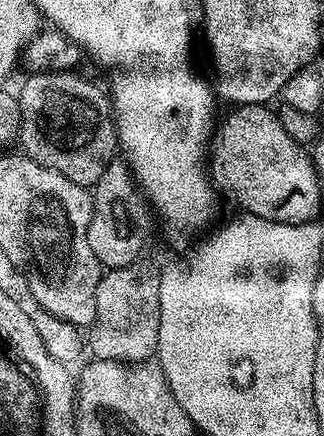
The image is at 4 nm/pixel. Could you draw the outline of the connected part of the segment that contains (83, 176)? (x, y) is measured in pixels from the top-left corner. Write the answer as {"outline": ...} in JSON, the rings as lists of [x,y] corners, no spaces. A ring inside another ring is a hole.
{"outline":[[[54,70],[32,72],[27,76],[29,78],[25,80],[24,87],[18,90],[22,108],[19,145],[23,153],[38,164],[66,176],[66,180],[74,180],[74,184],[85,188],[95,187],[102,172],[106,172],[118,154],[118,135],[111,97],[105,91],[103,94],[90,79],[83,78],[80,72]]]}

